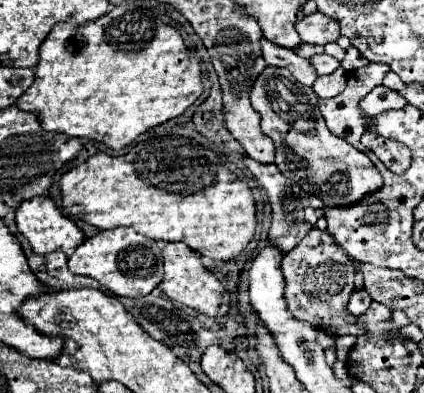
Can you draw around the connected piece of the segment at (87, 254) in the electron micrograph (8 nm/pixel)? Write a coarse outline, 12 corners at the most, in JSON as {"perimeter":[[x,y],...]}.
{"perimeter":[[130,227],[100,231],[68,269],[118,297],[164,277],[162,245]]}

